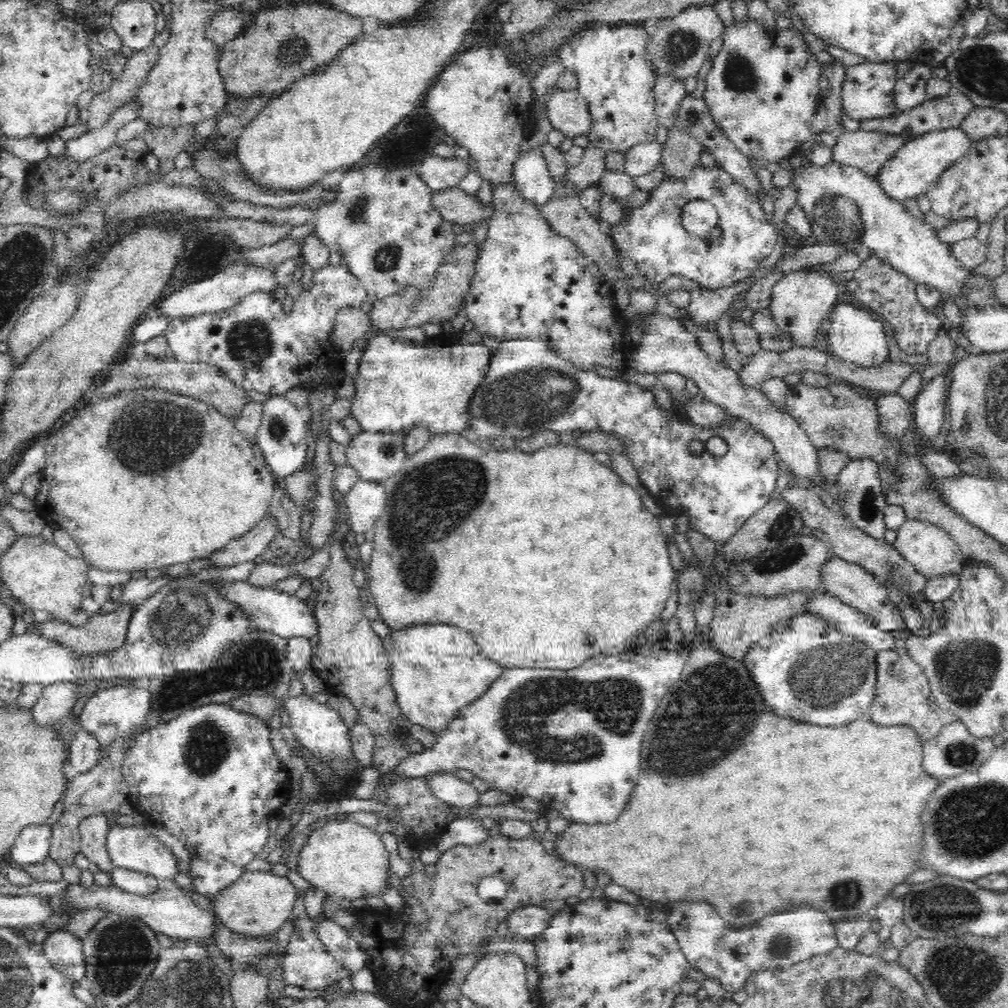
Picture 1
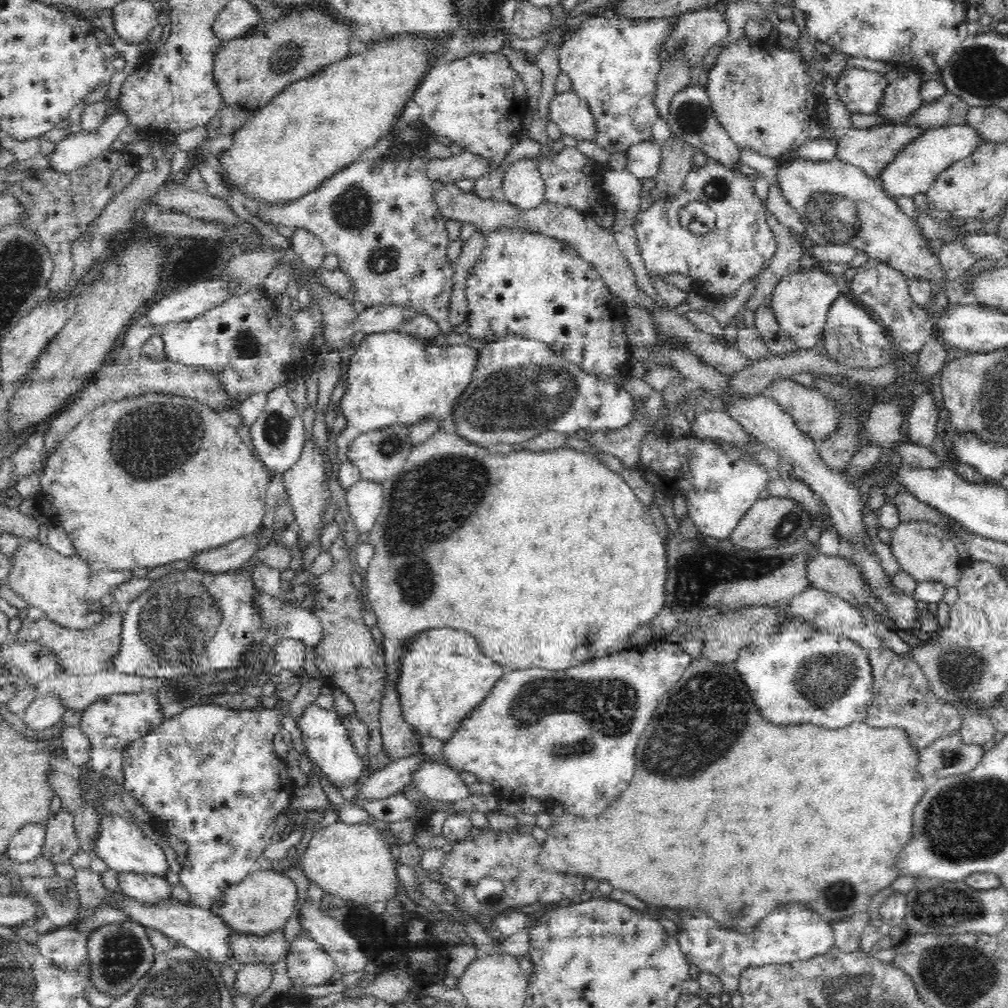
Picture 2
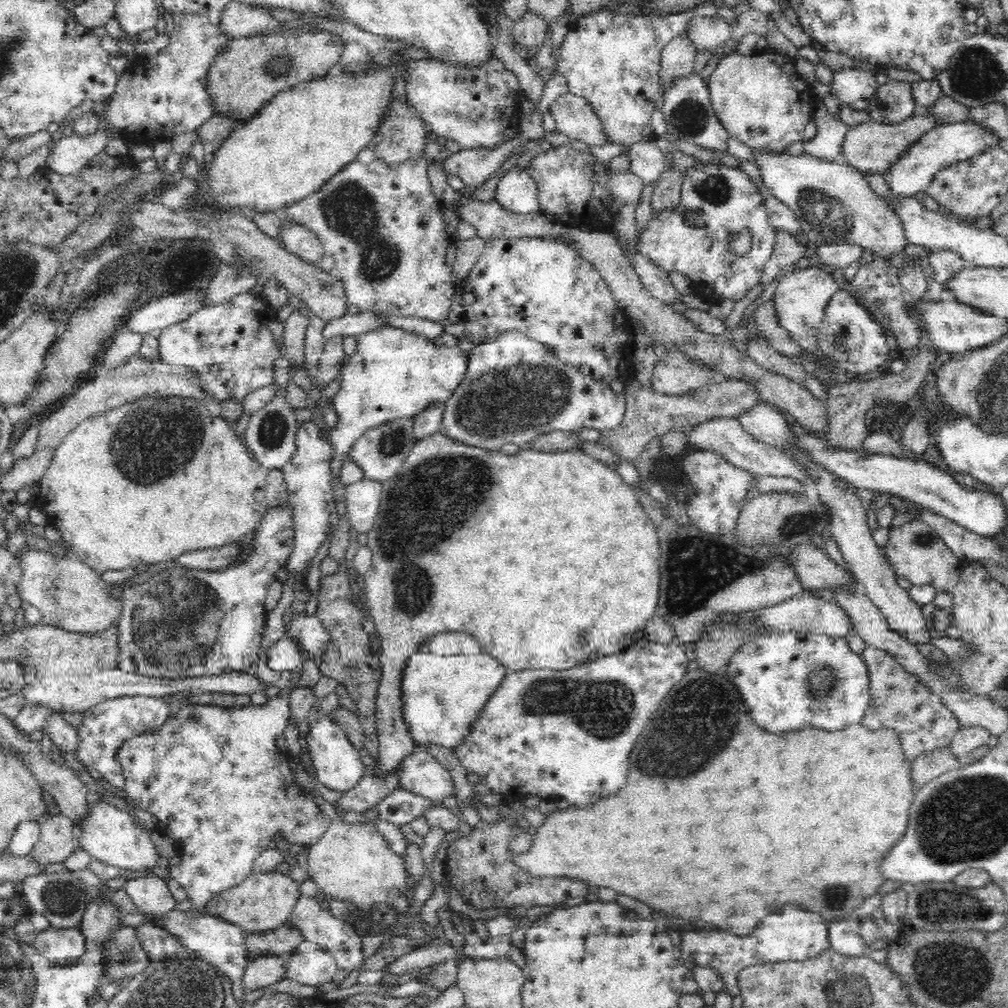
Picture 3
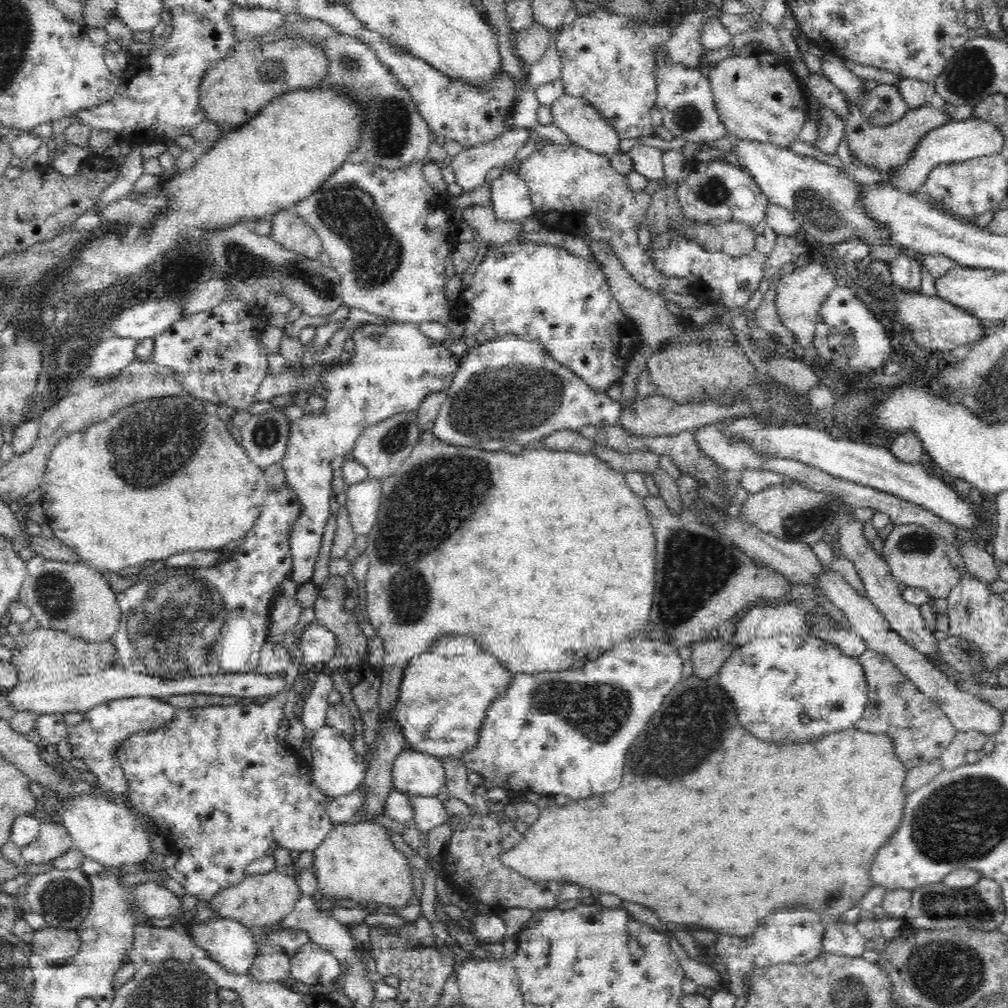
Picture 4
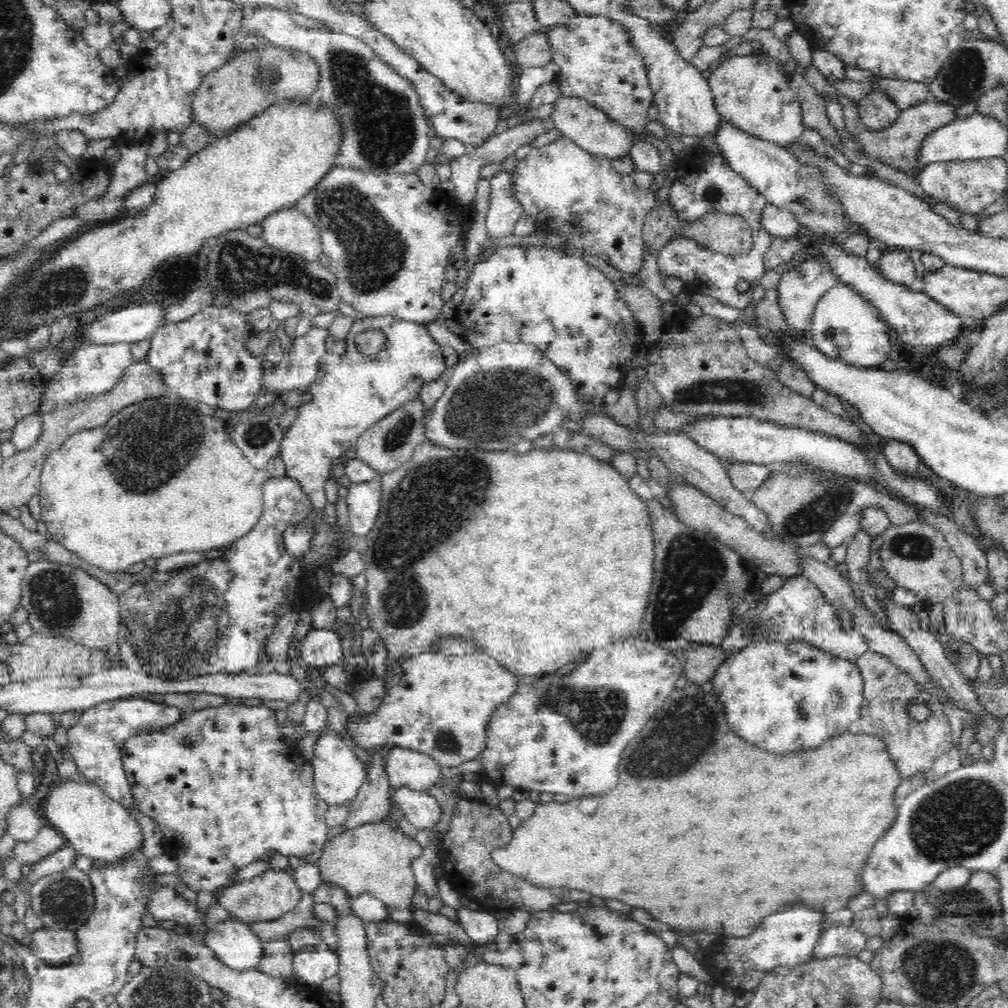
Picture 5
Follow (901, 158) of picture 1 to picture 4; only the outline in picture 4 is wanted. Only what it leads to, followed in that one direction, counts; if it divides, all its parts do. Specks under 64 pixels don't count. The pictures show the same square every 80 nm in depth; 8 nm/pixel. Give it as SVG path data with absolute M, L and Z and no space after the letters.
M972 116L966 120L949 121L927 132L926 136L919 140L909 159L894 167L890 178L886 181L900 192L916 193L922 186L925 186L934 168L942 164L961 163L990 153L1000 153L1004 141L1005 138L996 130L996 127L985 120Z

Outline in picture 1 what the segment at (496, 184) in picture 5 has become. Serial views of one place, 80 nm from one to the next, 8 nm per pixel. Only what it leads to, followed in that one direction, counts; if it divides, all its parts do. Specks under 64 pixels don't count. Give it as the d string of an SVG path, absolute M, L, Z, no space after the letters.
M544 147L524 151L514 164L514 177L522 195L528 199L543 205L556 198L556 181L544 157Z

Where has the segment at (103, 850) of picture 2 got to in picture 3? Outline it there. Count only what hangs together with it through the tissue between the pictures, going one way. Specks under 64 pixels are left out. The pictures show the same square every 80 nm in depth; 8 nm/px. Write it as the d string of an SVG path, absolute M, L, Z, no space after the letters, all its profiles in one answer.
M98 801L91 806L90 817L75 824L77 840L80 847L86 849L92 858L100 860L104 865L122 870L154 870L162 867L164 860L154 846L150 831L147 831L132 812L123 812L117 807Z

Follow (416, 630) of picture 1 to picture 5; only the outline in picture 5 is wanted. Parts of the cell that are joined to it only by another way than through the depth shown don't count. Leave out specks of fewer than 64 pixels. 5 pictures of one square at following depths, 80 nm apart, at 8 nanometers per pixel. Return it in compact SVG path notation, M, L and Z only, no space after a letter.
M424 652L410 660L404 659L399 663L400 668L394 673L387 673L385 682L385 696L381 707L372 715L354 715L343 720L348 722L349 728L341 735L352 741L351 745L362 747L367 751L380 748L384 744L396 744L404 749L411 749L424 753L442 767L458 767L464 762L476 760L482 754L486 744L486 725L492 712L517 687L518 676L500 666L494 658L486 656L484 652L468 652L460 656L444 656Z

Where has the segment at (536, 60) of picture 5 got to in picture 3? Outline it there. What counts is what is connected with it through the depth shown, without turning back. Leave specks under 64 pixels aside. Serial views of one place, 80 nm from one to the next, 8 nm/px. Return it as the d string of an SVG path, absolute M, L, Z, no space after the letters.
M528 9L518 20L513 22L512 34L514 40L522 48L539 48L547 36L549 22Z

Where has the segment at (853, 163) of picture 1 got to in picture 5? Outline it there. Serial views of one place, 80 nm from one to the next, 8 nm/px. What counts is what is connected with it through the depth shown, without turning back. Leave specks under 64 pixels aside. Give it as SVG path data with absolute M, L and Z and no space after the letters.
M840 94L839 103L843 108L843 118L847 134L853 138L857 150L861 151L864 156L874 158L874 160L878 160L882 164L902 170L902 172L911 177L915 170L915 161L918 158L919 148L923 140L935 129L957 118L955 116L956 107L941 100L931 99L902 110L898 118L886 128L870 129L862 122L862 114L858 110L857 102Z

